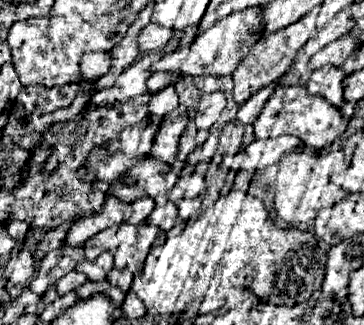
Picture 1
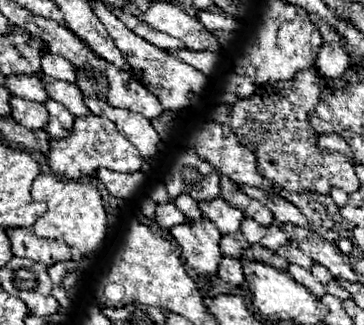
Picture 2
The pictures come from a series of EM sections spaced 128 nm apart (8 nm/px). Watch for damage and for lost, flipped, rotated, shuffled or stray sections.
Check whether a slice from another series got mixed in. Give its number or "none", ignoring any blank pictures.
none

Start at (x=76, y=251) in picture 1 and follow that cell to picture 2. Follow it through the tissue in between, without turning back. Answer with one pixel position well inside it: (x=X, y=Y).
(x=320, y=252)

